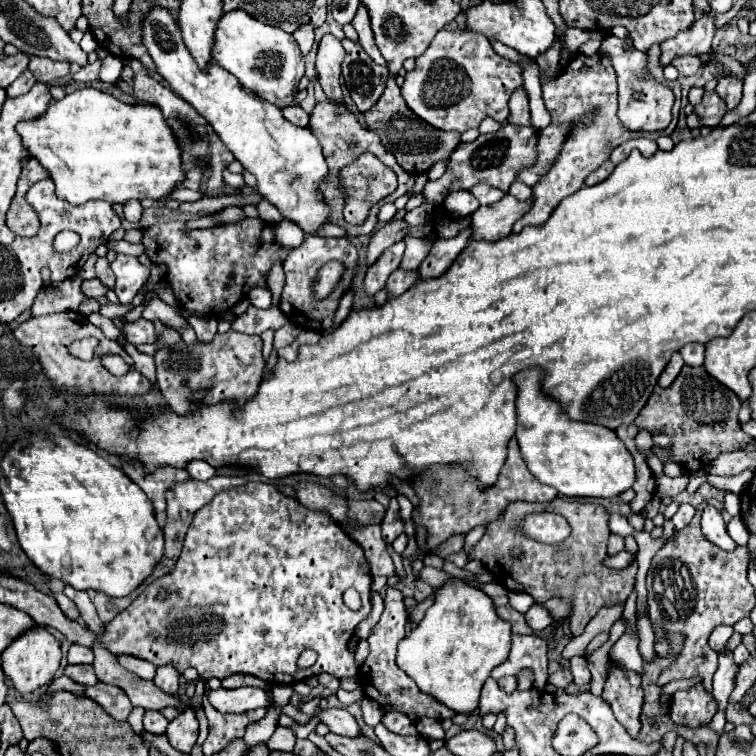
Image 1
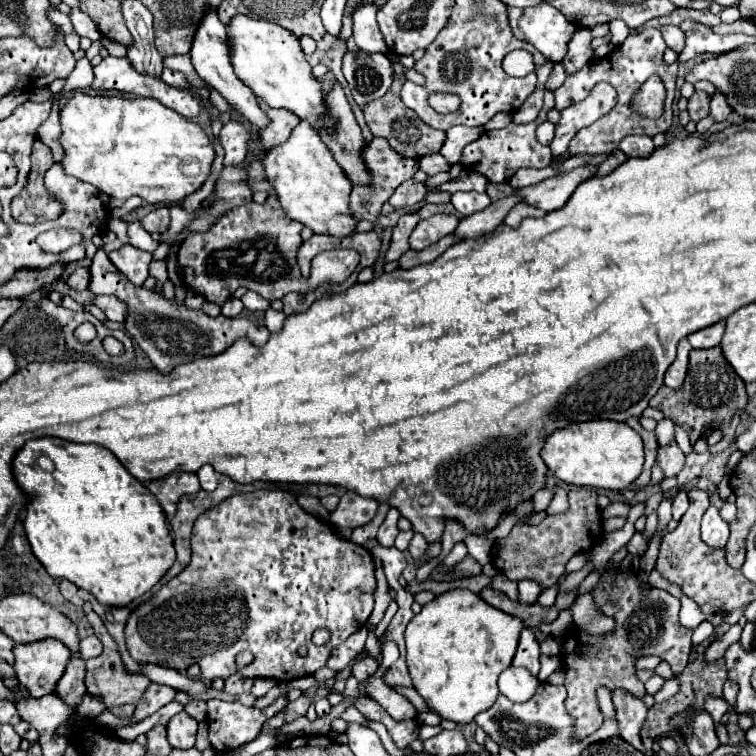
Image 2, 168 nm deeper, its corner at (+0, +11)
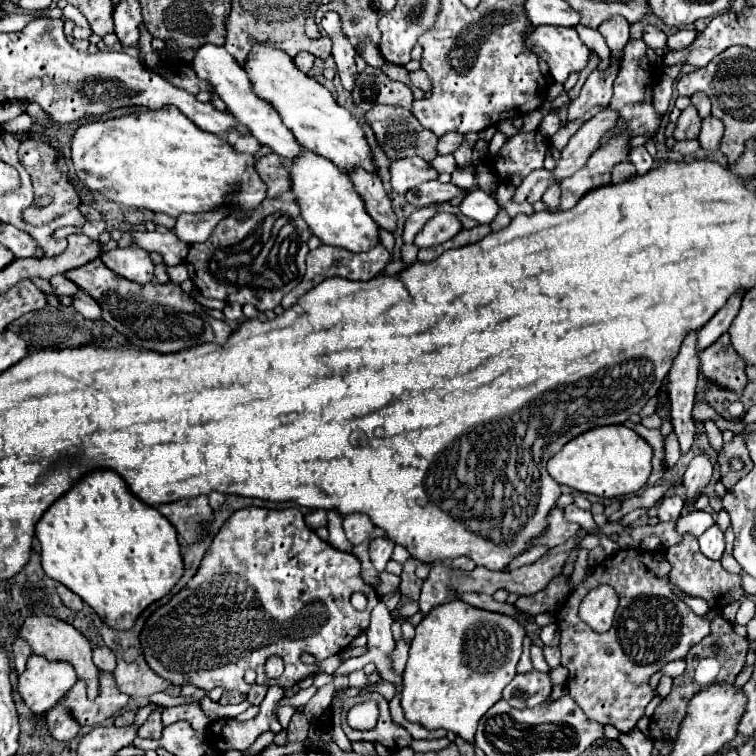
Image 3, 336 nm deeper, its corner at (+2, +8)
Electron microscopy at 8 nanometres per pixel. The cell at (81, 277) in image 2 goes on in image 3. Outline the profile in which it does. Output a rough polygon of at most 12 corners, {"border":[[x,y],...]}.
{"border":[[54,276],[50,286],[56,296],[72,296],[78,286],[66,276]]}

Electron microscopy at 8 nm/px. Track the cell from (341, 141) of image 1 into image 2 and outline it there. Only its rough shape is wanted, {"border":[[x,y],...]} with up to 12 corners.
{"border":[[388,141],[364,147],[372,187],[356,185],[350,209],[376,221],[396,187],[414,177],[416,159],[400,157]]}

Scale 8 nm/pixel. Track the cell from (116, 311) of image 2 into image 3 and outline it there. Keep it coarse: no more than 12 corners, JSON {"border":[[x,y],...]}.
{"border":[[84,290],[74,294],[74,308],[88,320],[100,320],[98,302]]}

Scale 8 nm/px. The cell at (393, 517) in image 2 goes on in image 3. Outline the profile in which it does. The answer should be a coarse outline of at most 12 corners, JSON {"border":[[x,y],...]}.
{"border":[[386,536],[370,542],[370,560],[378,572],[386,568],[394,542]]}

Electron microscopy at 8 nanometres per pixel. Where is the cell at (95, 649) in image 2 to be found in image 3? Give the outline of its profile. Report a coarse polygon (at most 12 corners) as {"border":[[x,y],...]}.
{"border":[[106,646],[92,650],[98,670],[114,670],[116,658]]}

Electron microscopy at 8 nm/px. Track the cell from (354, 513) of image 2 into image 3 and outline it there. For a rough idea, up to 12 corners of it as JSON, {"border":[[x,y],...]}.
{"border":[[344,516],[344,532],[352,544],[368,542],[376,530],[370,516]]}

